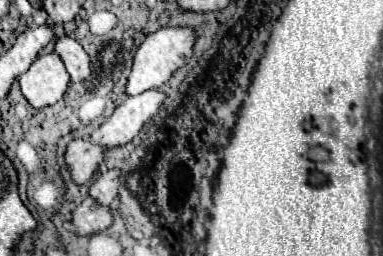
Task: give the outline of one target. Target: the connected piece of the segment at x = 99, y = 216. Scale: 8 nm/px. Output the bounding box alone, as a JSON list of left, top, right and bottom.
[71,196,113,236]

